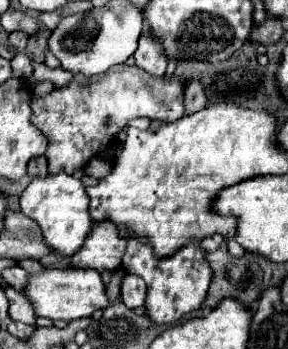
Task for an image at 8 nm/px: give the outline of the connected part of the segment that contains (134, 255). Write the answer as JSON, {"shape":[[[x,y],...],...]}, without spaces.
{"shape":[[[132,237],[132,241],[128,241],[128,245],[126,245],[126,253],[122,257],[122,267],[126,269],[126,273],[134,273],[146,281],[148,317],[158,325],[174,323],[182,315],[196,311],[202,305],[206,291],[210,287],[210,279],[212,279],[210,263],[206,261],[200,241],[186,243],[186,247],[178,249],[170,257],[156,257],[148,241],[144,241],[140,237]]]}

